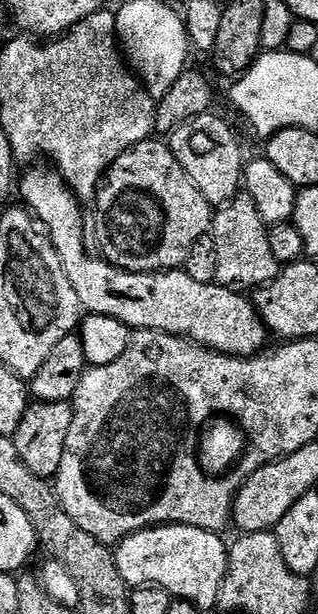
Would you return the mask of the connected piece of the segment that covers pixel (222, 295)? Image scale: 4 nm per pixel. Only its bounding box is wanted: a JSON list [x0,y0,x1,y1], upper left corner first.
[18,165,270,358]

